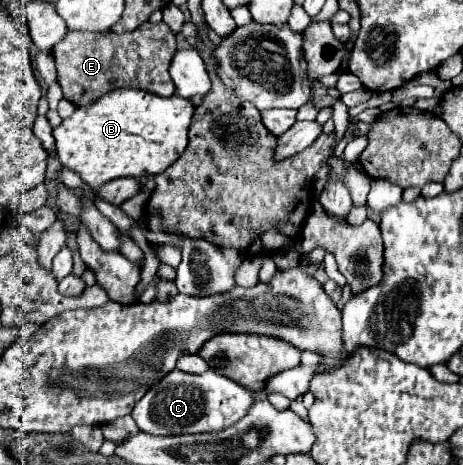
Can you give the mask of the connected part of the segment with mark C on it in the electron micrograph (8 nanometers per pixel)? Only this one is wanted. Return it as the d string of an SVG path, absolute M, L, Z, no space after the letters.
M173 370L161 382L157 382L153 388L147 390L147 394L135 404L131 416L137 422L139 430L151 436L217 432L233 426L233 422L239 422L253 402L255 402L255 394L251 390L245 390L243 386L237 386L237 382L229 382L227 378L221 378L221 374L213 374L213 370L207 370L205 374L185 374L181 370Z

